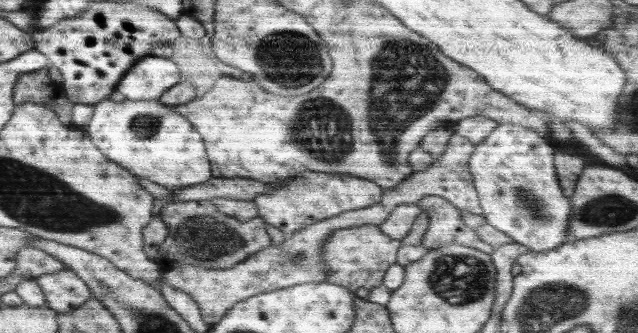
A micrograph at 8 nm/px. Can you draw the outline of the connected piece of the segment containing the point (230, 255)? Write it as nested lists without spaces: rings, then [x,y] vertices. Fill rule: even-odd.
[[[210,199],[204,201],[174,201],[160,209],[158,217],[168,229],[168,237],[160,244],[153,259],[163,273],[176,266],[193,265],[200,269],[228,269],[244,261],[266,246],[272,239],[264,229],[266,224],[260,217],[240,223],[220,211]]]

